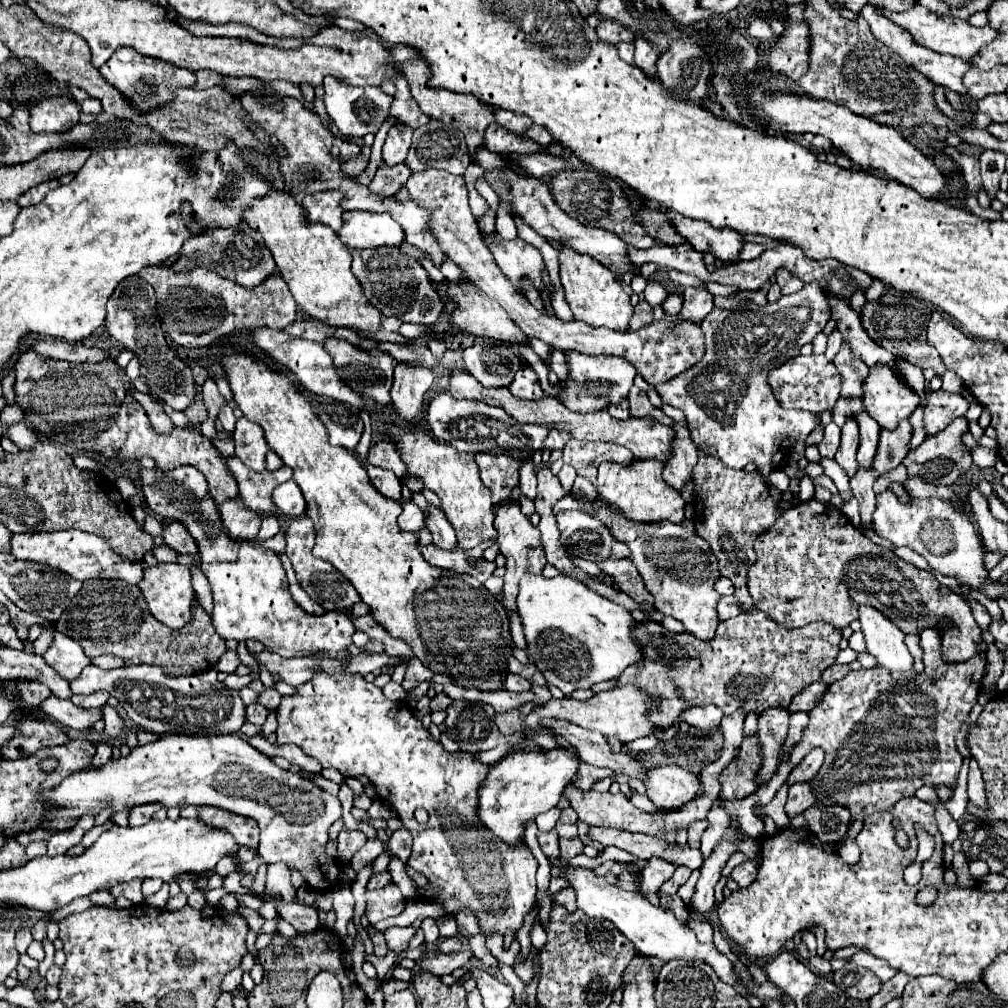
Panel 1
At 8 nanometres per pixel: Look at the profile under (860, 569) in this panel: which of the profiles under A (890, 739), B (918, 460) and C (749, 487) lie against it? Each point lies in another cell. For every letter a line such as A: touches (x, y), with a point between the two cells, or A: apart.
A: touches (949, 661)
B: apart
C: touches (755, 559)

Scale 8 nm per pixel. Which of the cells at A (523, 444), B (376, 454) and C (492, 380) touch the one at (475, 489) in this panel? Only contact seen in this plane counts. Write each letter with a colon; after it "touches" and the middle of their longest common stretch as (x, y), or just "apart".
A: touches (446, 441)
B: touches (399, 452)
C: apart

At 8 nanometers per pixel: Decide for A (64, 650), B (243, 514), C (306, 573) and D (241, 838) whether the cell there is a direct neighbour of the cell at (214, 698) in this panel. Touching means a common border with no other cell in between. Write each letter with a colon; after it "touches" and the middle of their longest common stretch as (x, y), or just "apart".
A: touches (81, 672)
B: apart
C: apart
D: apart

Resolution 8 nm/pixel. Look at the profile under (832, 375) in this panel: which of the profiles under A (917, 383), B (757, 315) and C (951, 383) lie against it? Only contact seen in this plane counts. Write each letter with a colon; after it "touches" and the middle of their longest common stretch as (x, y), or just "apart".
A: apart
B: touches (777, 399)
C: apart

